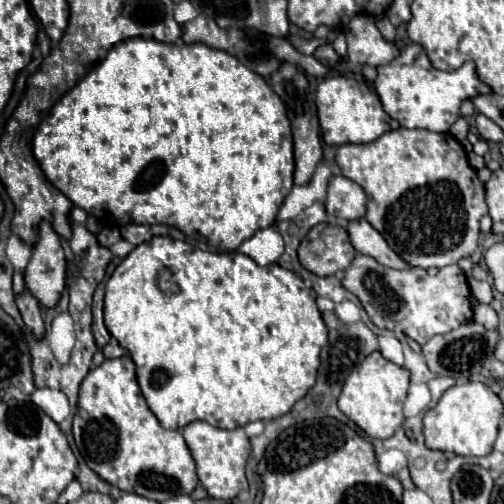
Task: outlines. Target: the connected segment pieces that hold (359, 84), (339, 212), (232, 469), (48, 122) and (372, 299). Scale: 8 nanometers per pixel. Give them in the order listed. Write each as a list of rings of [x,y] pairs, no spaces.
[[[334,75],[326,77],[316,89],[316,107],[322,129],[322,139],[328,145],[344,143],[370,143],[390,129],[390,117],[386,115],[378,95],[360,79]]]
[[[332,177],[328,185],[326,211],[330,217],[340,217],[344,221],[356,221],[366,215],[368,197],[360,185],[346,177]]]
[[[194,421],[184,427],[182,435],[194,455],[200,483],[206,487],[210,497],[234,499],[242,489],[248,489],[244,467],[246,467],[246,461],[250,455],[250,439],[242,427],[226,431],[226,429],[214,427],[206,421]]]
[[[134,37],[122,41],[110,49],[106,59],[98,63],[74,89],[70,89],[54,107],[52,111],[40,121],[34,143],[32,143],[34,157],[42,167],[46,179],[60,189],[76,207],[82,207],[86,213],[100,219],[104,225],[124,227],[128,223],[164,223],[178,227],[192,239],[216,241],[218,249],[222,251],[236,251],[238,245],[250,239],[258,229],[274,225],[280,205],[284,197],[290,193],[294,181],[294,155],[292,155],[292,131],[290,121],[286,117],[286,107],[282,99],[270,89],[270,85],[250,67],[240,63],[236,57],[228,55],[226,51],[212,49],[202,43],[160,43],[154,39]]]
[[[356,255],[352,265],[346,269],[342,285],[354,293],[366,309],[370,321],[380,329],[404,333],[418,345],[424,345],[438,333],[448,333],[460,325],[472,321],[470,287],[458,265],[442,267],[436,275],[428,275],[424,269],[390,269],[380,265],[368,255]]]

